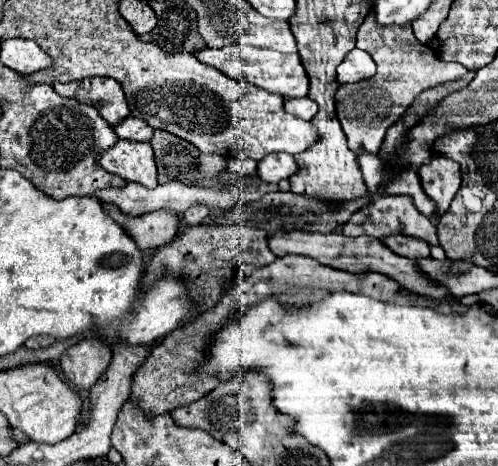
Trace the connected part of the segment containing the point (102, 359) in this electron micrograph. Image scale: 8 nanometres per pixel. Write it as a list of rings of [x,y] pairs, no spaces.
[[[95,336],[83,338],[61,354],[61,370],[65,378],[83,390],[93,388],[97,380],[107,372],[109,364],[109,348],[105,348],[105,344],[101,344],[101,338]]]

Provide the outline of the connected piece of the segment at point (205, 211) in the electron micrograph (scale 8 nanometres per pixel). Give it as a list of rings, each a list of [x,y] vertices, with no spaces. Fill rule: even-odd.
[[[197,204],[197,206],[189,208],[189,212],[185,212],[183,218],[185,218],[187,224],[203,224],[209,218],[209,208]]]

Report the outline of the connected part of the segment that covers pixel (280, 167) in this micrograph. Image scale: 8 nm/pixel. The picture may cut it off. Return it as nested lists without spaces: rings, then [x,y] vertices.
[[[267,154],[263,160],[257,162],[257,174],[263,182],[279,182],[283,178],[293,176],[299,170],[297,162],[289,154]]]

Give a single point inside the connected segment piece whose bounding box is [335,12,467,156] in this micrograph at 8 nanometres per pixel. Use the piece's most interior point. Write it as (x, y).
(405, 68)

